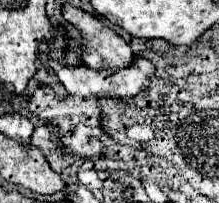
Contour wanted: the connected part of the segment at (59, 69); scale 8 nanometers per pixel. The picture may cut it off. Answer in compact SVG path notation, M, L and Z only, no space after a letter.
M136 57L136 63L132 63L132 67L126 67L124 71L92 71L84 65L82 67L66 67L64 63L58 63L58 61L48 61L48 65L54 69L58 79L66 87L66 91L76 97L106 97L108 95L112 99L132 101L144 89L148 89L150 79L154 75L154 65L142 57Z

